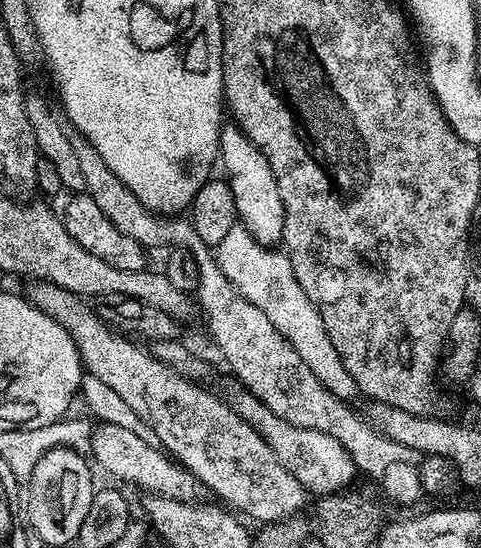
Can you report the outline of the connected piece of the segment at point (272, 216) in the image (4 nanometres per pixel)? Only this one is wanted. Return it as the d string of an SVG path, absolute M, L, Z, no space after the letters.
M235 123L223 125L220 133L219 163L224 163L223 175L226 177L230 190L234 190L234 206L236 218L245 230L260 244L276 246L284 238L284 207L282 194L278 194L278 182L274 178L274 170L266 162L266 156L246 134L236 127Z

